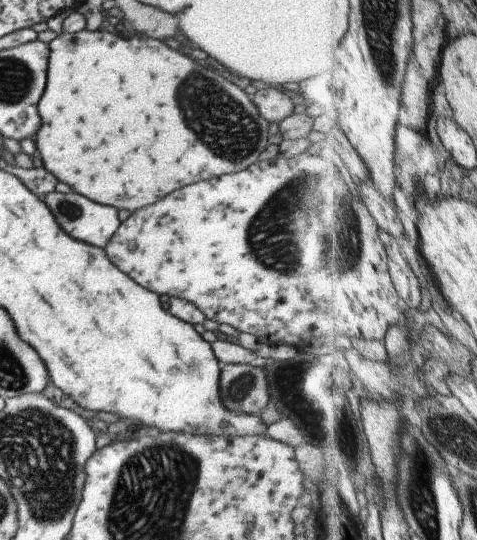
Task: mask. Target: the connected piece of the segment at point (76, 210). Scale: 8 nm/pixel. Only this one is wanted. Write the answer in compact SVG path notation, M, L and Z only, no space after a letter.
M57 192L48 193L44 196L42 203L48 207L48 211L54 215L54 219L58 221L60 229L64 229L66 235L70 235L76 241L96 245L100 249L108 243L108 239L112 237L112 234L121 222L116 217L116 209L100 205L99 203L92 203L90 199L72 192L65 194Z

